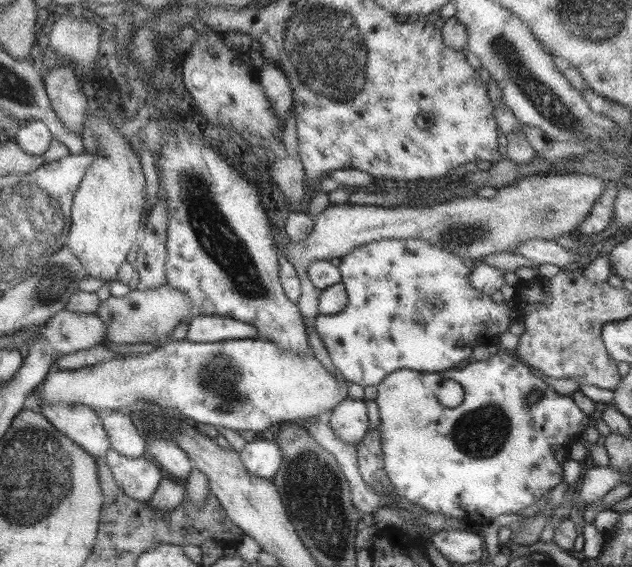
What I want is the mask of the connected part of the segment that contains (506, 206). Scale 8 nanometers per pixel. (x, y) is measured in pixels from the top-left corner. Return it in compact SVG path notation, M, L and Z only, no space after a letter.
M554 173L553 175L530 175L517 180L514 186L503 186L496 190L492 198L482 198L477 196L454 197L443 203L434 203L428 206L398 205L395 207L371 207L366 205L328 205L313 220L313 231L302 241L283 244L279 250L280 254L286 256L288 262L294 266L294 270L299 278L301 292L298 298L298 307L302 319L306 322L304 331L306 332L306 343L323 366L333 374L335 366L331 363L327 349L320 340L318 333L314 330L314 325L310 324L318 313L318 297L321 294L319 289L314 289L308 279L307 268L312 259L332 259L345 256L348 252L370 242L383 239L412 239L418 238L428 244L446 249L458 257L477 259L489 254L512 253L518 242L530 241L534 239L553 240L556 237L578 236L580 223L589 215L590 209L602 191L610 184L610 180L590 176L589 174Z

